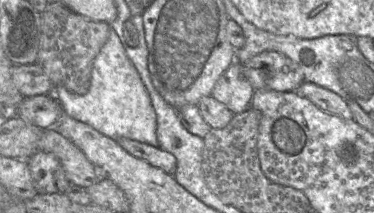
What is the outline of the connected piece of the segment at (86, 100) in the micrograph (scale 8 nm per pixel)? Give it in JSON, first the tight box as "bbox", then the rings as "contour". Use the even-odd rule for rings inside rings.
{"bbox":[53,28,159,147],"contour":[[[112,28],[106,43],[94,59],[88,92],[78,95],[64,87],[55,87],[53,96],[70,117],[90,125],[115,141],[123,137],[159,147],[156,136],[156,113],[149,93],[128,58],[119,36]]]}

